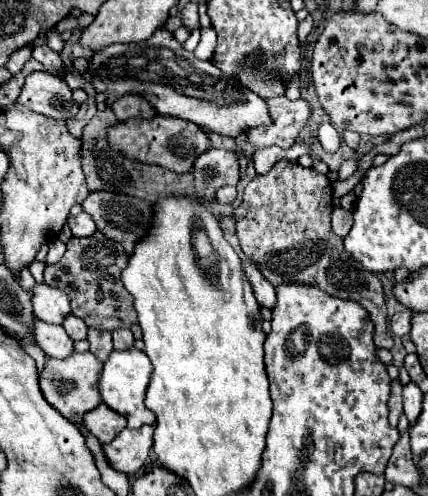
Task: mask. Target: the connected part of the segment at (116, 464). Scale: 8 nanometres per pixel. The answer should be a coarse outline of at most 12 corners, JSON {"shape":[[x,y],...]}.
{"shape":[[152,427],[124,429],[104,445],[110,465],[138,471],[152,447]]}

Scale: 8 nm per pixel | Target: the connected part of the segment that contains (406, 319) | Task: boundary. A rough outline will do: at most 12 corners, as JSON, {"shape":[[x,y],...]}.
{"shape":[[404,309],[390,319],[392,335],[402,337],[411,331],[412,311]]}

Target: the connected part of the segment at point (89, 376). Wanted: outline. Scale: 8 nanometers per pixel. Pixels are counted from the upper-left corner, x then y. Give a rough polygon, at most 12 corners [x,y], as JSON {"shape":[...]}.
{"shape":[[46,357],[40,389],[72,423],[100,403],[102,363]]}

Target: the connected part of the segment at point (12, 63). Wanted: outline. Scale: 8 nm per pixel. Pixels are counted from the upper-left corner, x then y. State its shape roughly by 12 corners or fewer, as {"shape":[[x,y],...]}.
{"shape":[[28,45],[10,55],[6,69],[12,75],[20,73],[30,59]]}

